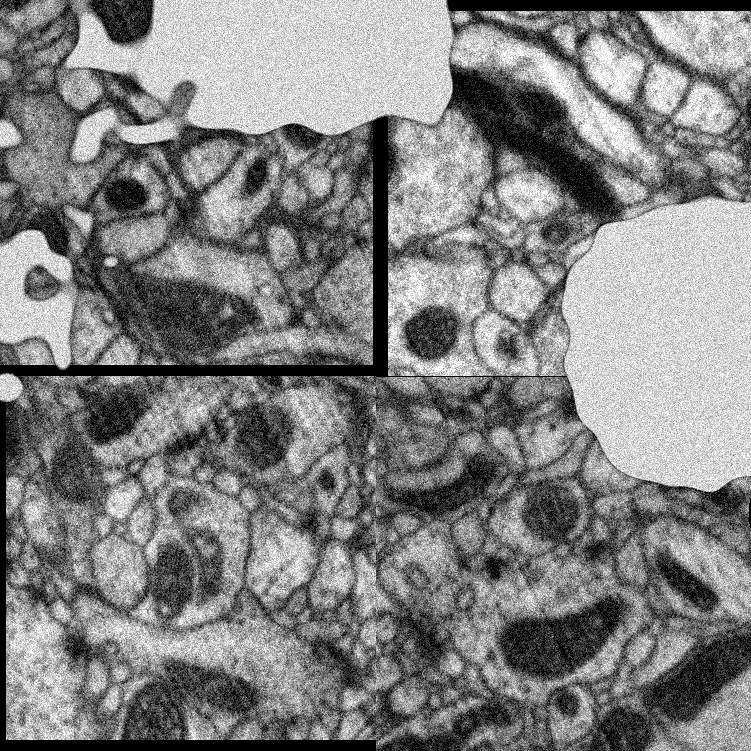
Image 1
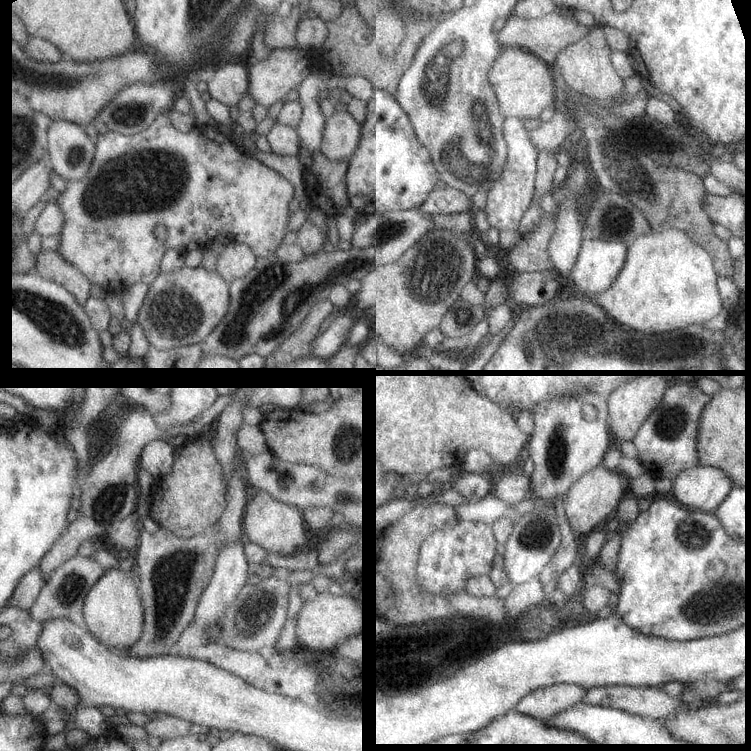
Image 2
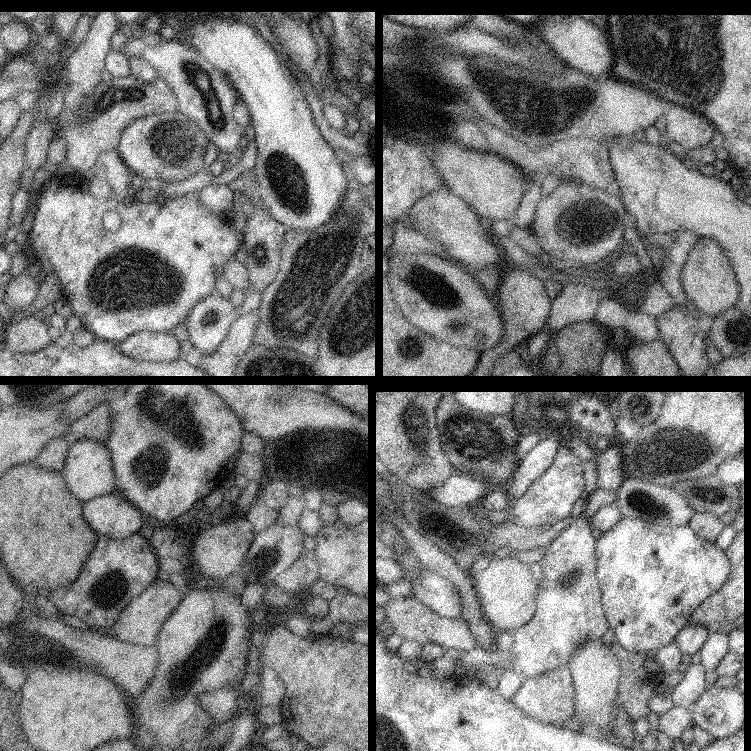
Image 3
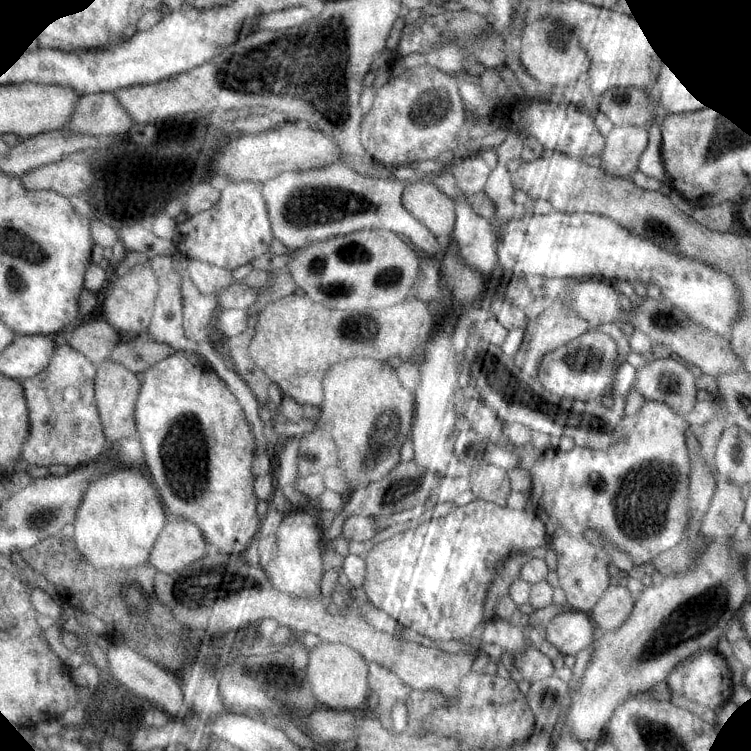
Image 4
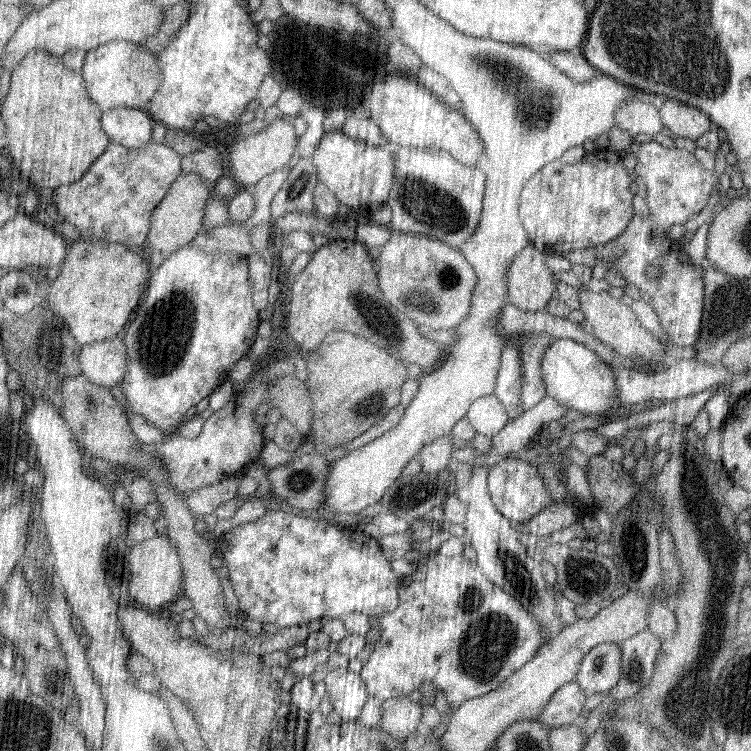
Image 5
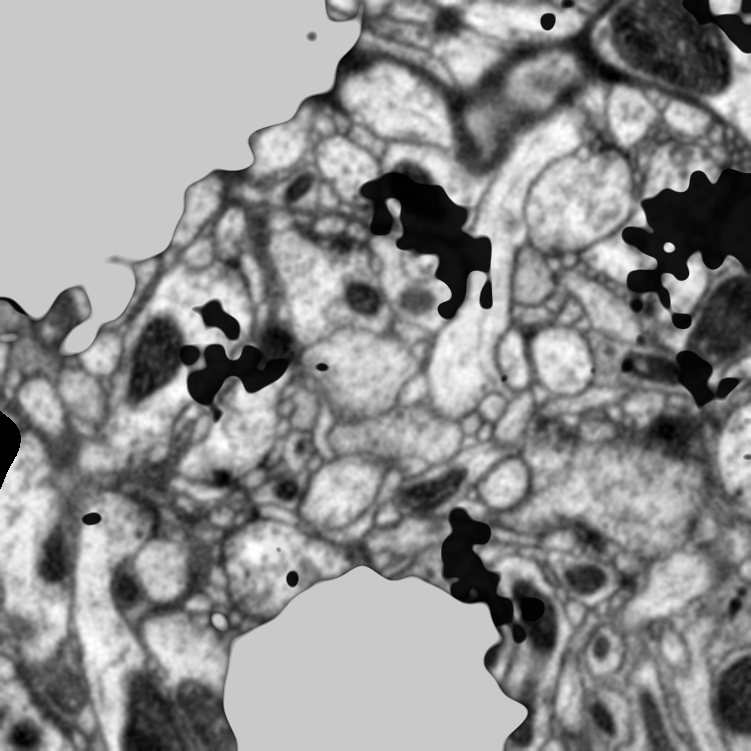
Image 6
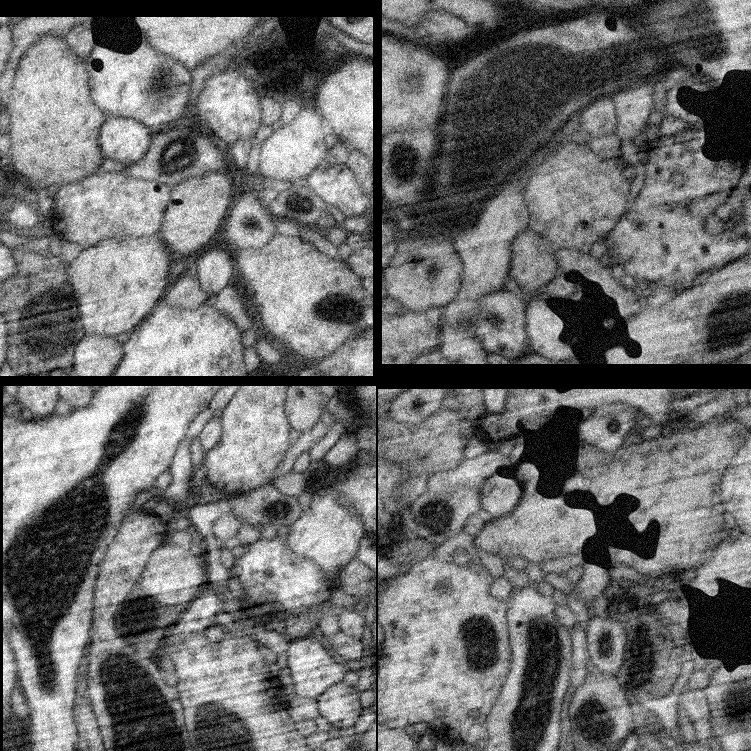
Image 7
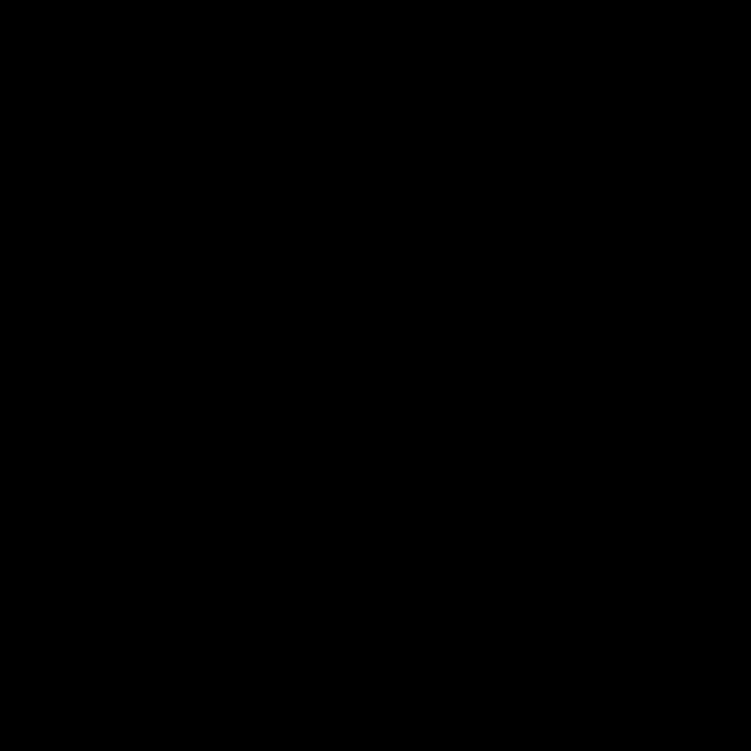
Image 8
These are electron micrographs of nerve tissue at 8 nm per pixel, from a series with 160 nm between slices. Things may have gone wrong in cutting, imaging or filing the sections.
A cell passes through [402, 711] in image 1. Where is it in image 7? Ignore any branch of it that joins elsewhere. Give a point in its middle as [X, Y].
[389, 744]

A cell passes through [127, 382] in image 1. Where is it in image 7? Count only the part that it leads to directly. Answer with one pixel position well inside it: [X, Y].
[95, 357]

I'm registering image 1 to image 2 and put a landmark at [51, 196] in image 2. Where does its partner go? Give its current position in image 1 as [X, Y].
[616, 667]

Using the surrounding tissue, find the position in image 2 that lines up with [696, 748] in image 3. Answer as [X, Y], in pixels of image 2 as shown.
[289, 21]

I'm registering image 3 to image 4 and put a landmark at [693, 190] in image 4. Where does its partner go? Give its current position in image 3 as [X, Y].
[359, 83]

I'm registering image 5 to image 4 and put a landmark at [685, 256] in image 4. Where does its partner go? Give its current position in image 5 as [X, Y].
[686, 491]

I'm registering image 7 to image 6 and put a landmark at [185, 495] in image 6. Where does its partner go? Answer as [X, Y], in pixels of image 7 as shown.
[187, 505]

